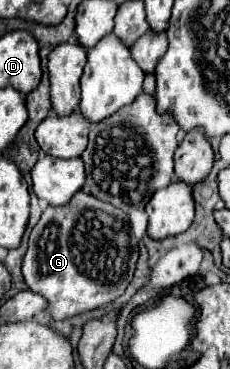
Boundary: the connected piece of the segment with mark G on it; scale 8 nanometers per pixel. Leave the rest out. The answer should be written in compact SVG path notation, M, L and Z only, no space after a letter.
M77 191L69 203L61 207L47 207L43 211L39 223L31 229L29 247L23 257L21 273L25 277L29 291L47 299L45 325L49 325L53 321L65 321L75 315L95 311L119 299L133 279L137 257L139 257L139 247L131 231L127 213L123 213L117 207L109 207L109 203L93 199L93 195L89 193Z

